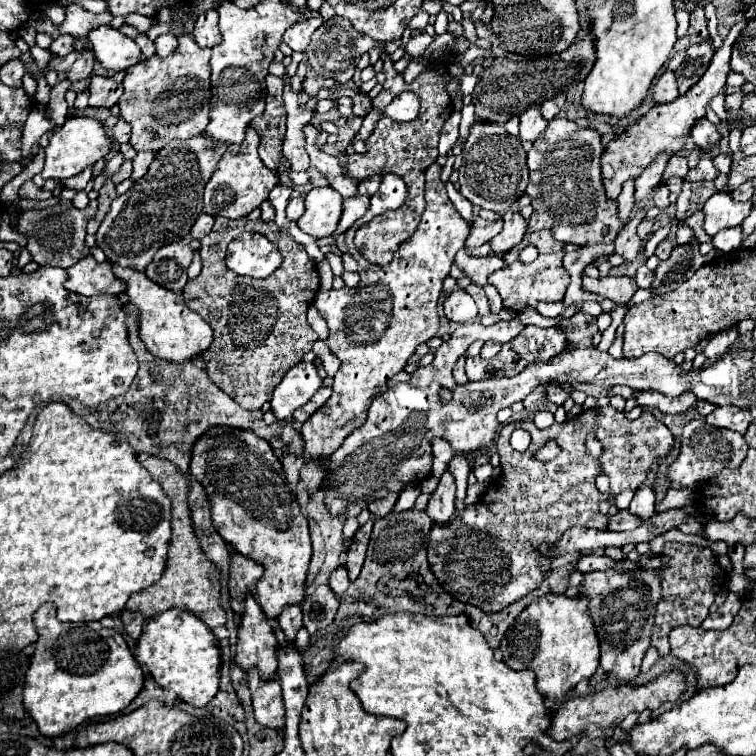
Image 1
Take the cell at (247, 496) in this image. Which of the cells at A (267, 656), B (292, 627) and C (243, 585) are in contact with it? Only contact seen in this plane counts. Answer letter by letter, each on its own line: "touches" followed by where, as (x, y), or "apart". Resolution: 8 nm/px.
A: touches (261, 608)
B: touches (285, 608)
C: touches (254, 562)

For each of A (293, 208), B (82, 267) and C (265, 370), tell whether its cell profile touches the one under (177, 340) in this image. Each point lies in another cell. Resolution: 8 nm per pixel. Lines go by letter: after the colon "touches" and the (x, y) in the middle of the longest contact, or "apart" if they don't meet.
A: apart
B: touches (119, 278)
C: touches (202, 318)

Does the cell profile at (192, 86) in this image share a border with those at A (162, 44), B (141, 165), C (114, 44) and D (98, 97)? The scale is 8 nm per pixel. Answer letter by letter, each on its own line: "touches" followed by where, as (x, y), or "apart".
A: touches (171, 52)
B: touches (145, 150)
C: touches (134, 65)
D: touches (121, 94)

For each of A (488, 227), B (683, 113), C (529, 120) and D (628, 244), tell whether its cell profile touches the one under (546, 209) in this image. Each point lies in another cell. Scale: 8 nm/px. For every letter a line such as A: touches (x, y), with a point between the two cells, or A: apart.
A: apart
B: touches (601, 179)
C: touches (542, 131)
D: touches (618, 233)

